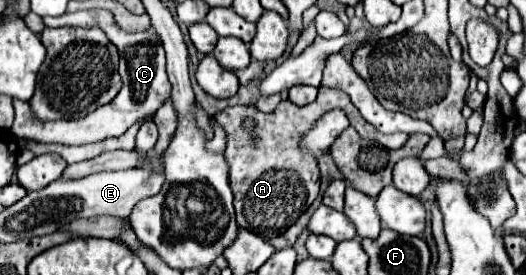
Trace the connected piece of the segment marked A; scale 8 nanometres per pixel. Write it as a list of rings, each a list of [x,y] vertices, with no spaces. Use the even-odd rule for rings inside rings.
[[[320,87],[316,101],[304,107],[298,107],[290,101],[282,101],[272,113],[262,113],[252,105],[248,107],[236,105],[236,107],[226,107],[214,117],[228,135],[228,147],[224,155],[230,163],[230,187],[234,193],[238,227],[250,229],[252,233],[260,235],[264,241],[270,241],[280,233],[284,233],[290,225],[294,225],[296,219],[312,205],[320,187],[320,171],[316,159],[300,149],[300,139],[306,131],[310,131],[316,125],[318,117],[322,117],[324,113],[336,107],[344,109],[344,113],[350,119],[350,125],[364,139],[378,141],[390,149],[400,149],[408,139],[406,133],[394,133],[394,135],[380,133],[358,113],[358,109],[350,101],[350,97],[346,97],[344,91],[330,87]],[[246,117],[256,119],[260,127],[256,125],[254,131],[242,129],[242,119]]]

